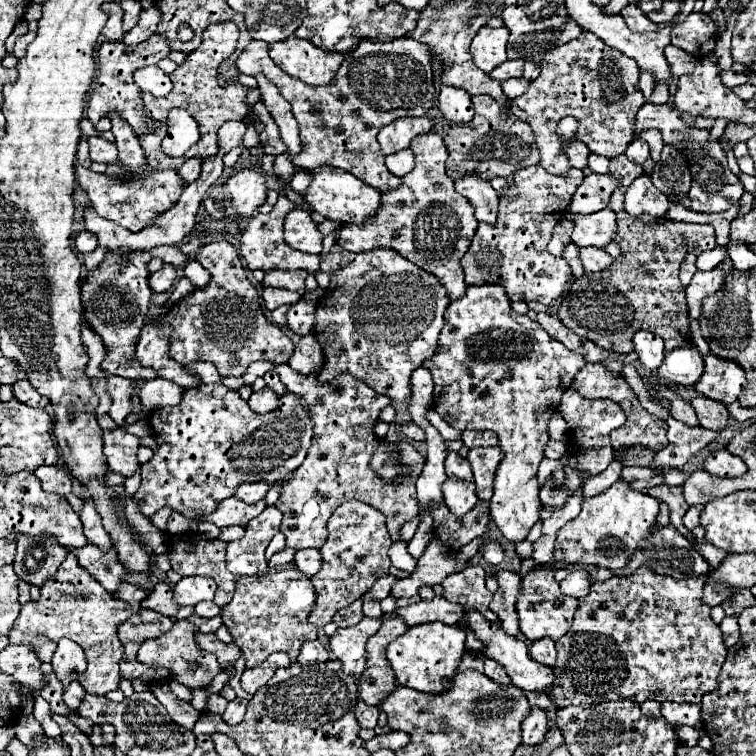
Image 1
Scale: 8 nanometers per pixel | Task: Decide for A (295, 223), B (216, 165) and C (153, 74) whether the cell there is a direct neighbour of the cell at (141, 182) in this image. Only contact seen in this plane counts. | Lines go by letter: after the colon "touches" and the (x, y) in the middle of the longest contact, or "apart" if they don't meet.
A: apart
B: touches (146, 224)
C: apart

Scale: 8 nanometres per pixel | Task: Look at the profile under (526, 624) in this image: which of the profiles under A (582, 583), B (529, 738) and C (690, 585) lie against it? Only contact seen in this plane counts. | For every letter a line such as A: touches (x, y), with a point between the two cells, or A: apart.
A: touches (564, 594)
B: apart
C: touches (571, 622)

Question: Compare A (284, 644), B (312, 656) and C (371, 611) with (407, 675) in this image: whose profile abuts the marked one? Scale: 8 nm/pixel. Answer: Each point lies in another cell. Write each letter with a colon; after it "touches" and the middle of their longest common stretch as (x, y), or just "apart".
A: apart
B: apart
C: apart

